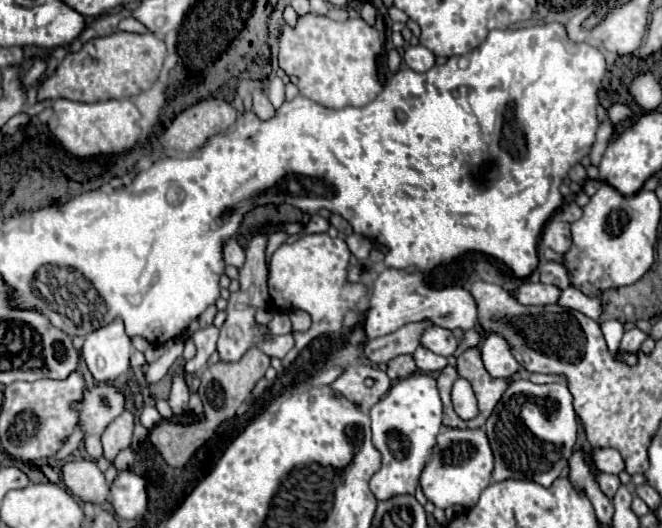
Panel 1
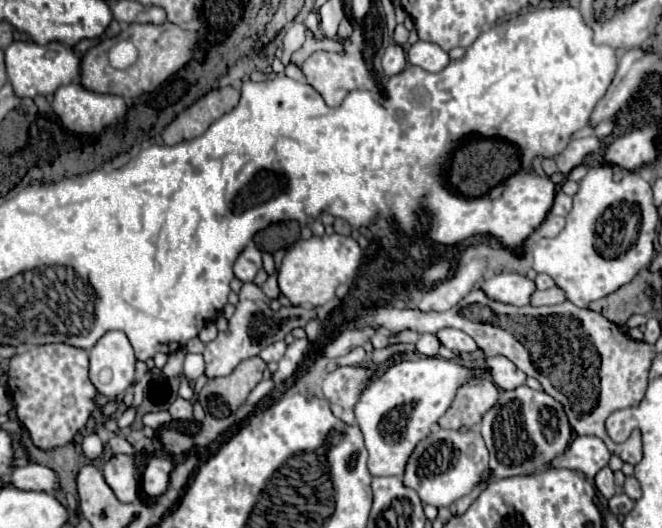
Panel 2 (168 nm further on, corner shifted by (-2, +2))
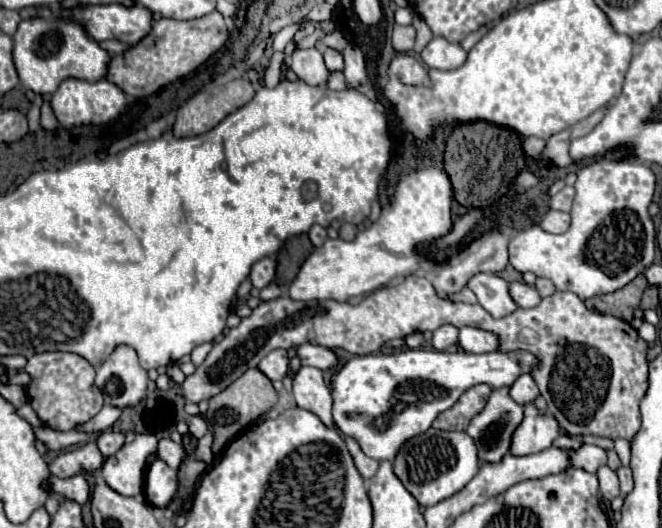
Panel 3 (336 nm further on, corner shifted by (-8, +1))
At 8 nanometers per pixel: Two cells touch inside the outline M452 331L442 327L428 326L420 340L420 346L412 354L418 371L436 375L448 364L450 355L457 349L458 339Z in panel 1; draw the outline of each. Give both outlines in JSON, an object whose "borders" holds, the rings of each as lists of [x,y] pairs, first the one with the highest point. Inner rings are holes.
{"borders":[[[[429,325],[421,337],[420,347],[447,358],[457,349],[458,339],[455,336],[452,331]]],[[[420,346],[417,347],[412,356],[417,364],[416,367],[418,367],[418,371],[425,374],[439,374],[439,372],[448,365],[448,359],[446,357],[436,355],[436,353]]]]}

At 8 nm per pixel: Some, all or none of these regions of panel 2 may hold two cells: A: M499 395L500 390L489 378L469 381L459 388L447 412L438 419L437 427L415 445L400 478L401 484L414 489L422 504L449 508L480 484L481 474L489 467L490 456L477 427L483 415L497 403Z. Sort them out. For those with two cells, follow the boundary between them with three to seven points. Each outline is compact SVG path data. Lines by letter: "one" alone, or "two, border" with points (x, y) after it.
A: two, border (437, 427), (453, 429), (477, 428)

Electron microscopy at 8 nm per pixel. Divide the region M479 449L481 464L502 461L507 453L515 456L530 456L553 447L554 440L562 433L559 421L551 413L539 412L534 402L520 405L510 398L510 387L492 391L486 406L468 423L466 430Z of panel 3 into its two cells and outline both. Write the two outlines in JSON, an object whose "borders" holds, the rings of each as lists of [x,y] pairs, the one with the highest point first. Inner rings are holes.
{"borders":[[[[510,387],[494,389],[486,406],[475,415],[475,418],[471,419],[466,430],[475,442],[476,449],[479,449],[481,464],[499,462],[506,457],[510,449],[512,434],[521,421],[523,421],[523,406],[510,398]]],[[[527,402],[523,404],[523,421],[519,423],[512,434],[511,444],[508,454],[515,456],[530,456],[531,454],[538,454],[553,447],[554,440],[559,438],[562,433],[559,421],[556,421],[555,416],[551,413],[539,412],[534,402]]]]}

